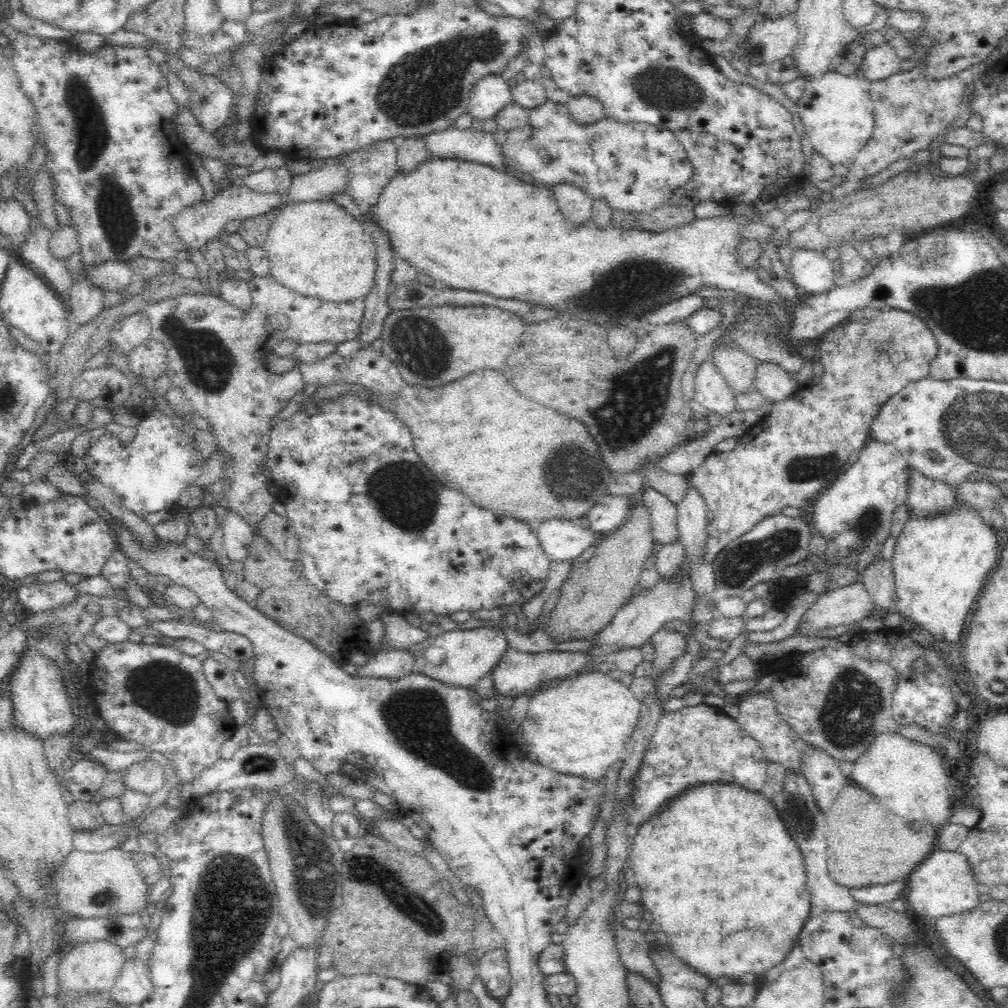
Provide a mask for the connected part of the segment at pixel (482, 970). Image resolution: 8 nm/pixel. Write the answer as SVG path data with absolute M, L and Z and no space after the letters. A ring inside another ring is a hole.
M505 947L485 952L478 958L479 977L487 994L501 1001L511 989L512 979Z

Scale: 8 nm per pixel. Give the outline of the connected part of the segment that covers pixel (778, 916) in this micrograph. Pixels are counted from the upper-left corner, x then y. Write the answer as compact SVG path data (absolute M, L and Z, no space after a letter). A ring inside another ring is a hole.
M708 782L708 784L694 785L690 790L682 792L675 801L668 804L668 807L662 807L662 810L658 814L653 814L650 820L643 822L637 828L630 843L628 863L631 863L634 870L635 885L638 885L641 890L640 905L652 915L653 922L658 925L659 931L664 932L668 937L670 941L668 948L674 955L690 968L708 976L710 982L717 980L720 976L727 976L733 982L741 981L744 978L742 975L748 972L756 974L762 981L762 973L780 964L792 947L798 943L798 937L810 916L811 908L803 854L791 834L788 834L778 809L772 805L772 801L759 792L747 790L730 782L728 784Z

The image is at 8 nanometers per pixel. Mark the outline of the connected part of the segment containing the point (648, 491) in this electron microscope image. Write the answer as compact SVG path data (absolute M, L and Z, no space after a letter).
M646 486L636 499L650 513L652 536L658 544L670 544L679 540L677 525L678 507L664 494Z

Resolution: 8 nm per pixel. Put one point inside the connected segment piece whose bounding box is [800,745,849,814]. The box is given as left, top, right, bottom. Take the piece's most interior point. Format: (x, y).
(822, 771)

